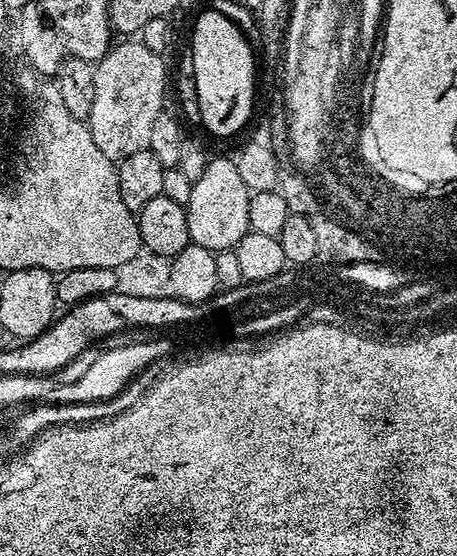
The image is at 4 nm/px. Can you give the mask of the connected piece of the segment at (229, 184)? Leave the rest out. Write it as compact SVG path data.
M211 156L204 167L204 175L193 181L192 199L186 204L188 215L188 235L191 242L205 249L233 249L250 232L248 209L251 191L240 179L237 160L226 157Z

